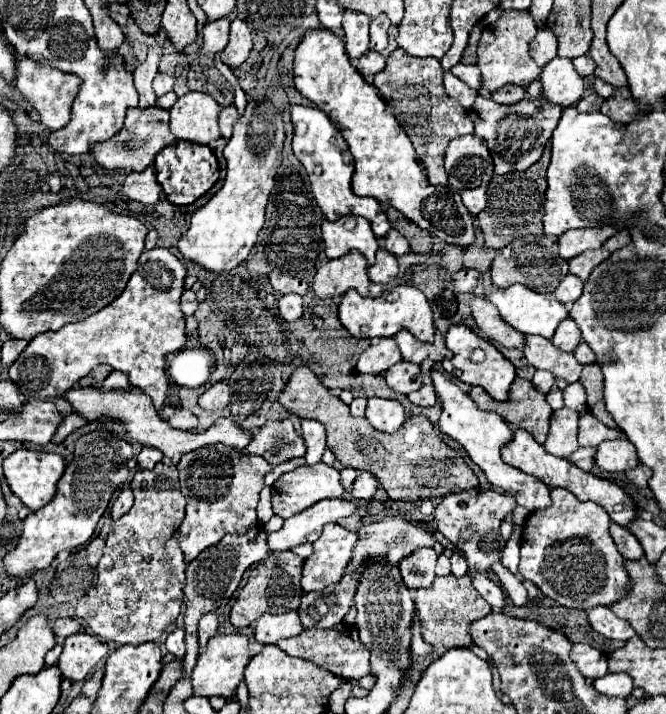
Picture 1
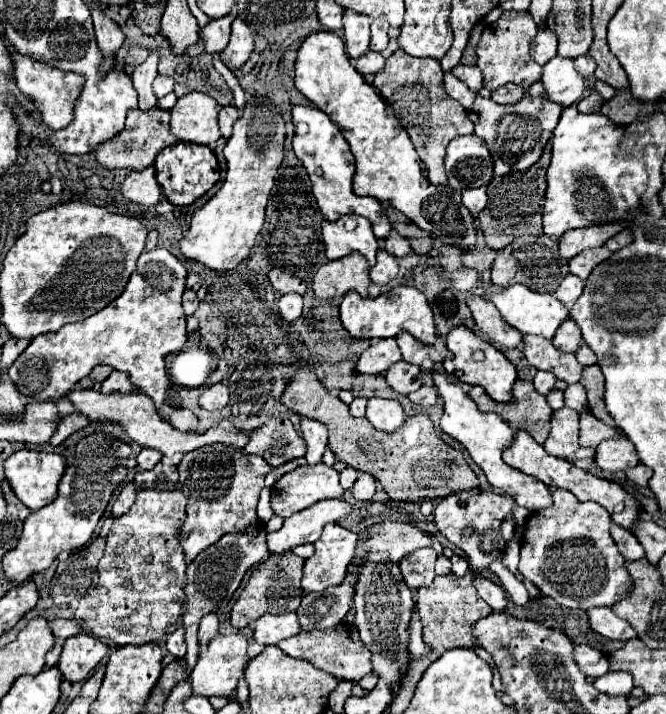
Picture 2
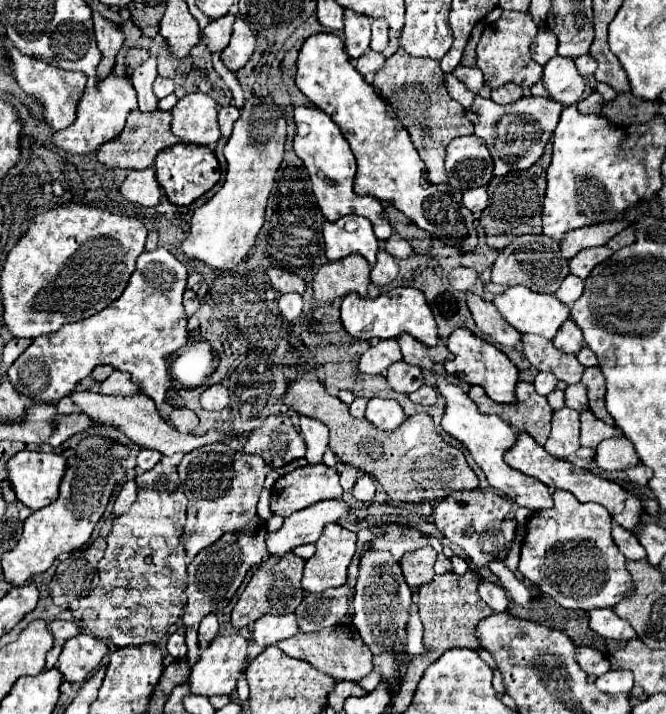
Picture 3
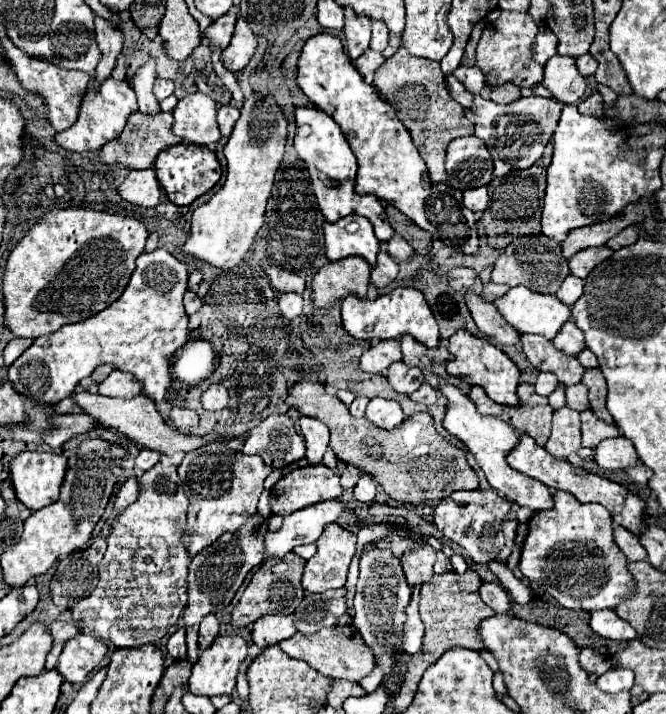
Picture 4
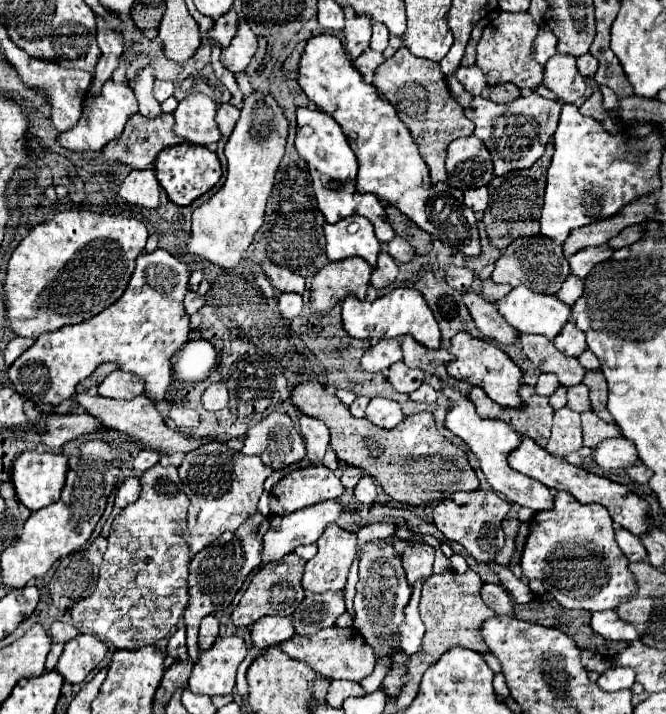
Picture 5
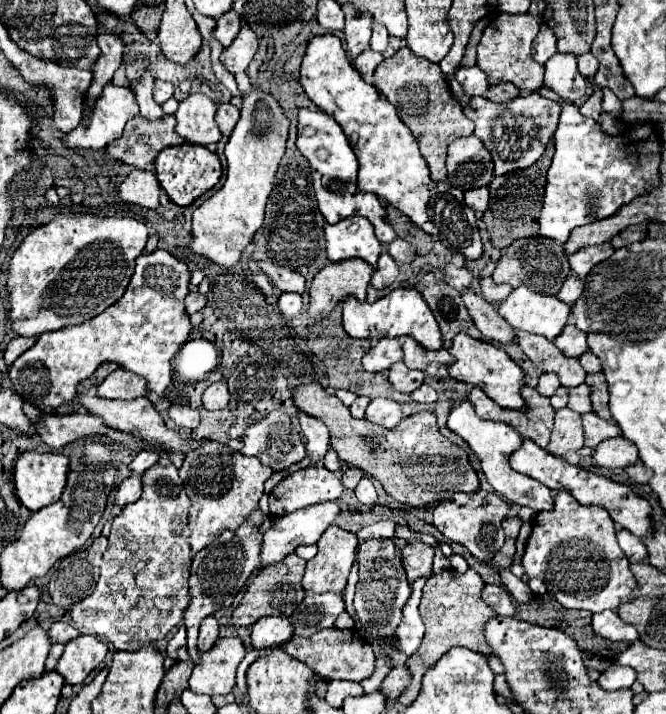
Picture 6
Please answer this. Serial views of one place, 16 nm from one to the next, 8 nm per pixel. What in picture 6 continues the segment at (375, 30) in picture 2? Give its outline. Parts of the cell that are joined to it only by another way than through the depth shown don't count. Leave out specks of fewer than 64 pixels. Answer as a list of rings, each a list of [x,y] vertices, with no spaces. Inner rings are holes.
[[[374,24],[374,32],[372,32],[370,46],[376,52],[384,52],[388,48],[388,30],[384,28],[384,24]]]

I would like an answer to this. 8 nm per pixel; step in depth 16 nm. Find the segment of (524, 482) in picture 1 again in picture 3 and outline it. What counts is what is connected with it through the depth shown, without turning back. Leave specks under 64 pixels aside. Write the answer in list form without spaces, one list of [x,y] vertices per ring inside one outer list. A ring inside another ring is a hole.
[[[438,376],[438,392],[446,398],[446,412],[442,418],[442,428],[452,434],[454,438],[458,438],[474,456],[476,464],[484,470],[486,480],[492,488],[500,490],[500,494],[508,496],[510,500],[514,500],[518,506],[530,508],[530,510],[544,510],[544,508],[552,508],[552,494],[550,488],[544,486],[542,482],[538,482],[536,478],[530,478],[514,468],[510,468],[504,462],[504,452],[510,450],[516,444],[516,430],[510,424],[504,424],[504,420],[500,420],[500,416],[484,416],[478,412],[476,404],[472,404],[472,400],[462,392],[462,388],[450,384],[444,376]]]

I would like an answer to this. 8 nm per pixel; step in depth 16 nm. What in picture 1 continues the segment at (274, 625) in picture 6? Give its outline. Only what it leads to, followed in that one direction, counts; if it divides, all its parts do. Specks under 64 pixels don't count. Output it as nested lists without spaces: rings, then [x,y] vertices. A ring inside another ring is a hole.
[[[298,612],[288,614],[264,614],[256,620],[254,626],[254,640],[258,644],[276,644],[282,638],[292,638],[300,634],[300,618]]]

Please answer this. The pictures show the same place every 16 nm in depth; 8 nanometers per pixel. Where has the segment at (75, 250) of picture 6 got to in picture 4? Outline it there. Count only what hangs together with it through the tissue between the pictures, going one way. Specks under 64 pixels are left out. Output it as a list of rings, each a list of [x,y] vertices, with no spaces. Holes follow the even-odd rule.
[[[82,206],[66,210],[52,210],[38,224],[34,224],[20,244],[12,250],[4,272],[4,304],[6,324],[14,336],[38,338],[56,332],[64,324],[82,322],[118,300],[136,268],[136,258],[144,252],[148,238],[146,226],[136,218],[96,212]]]

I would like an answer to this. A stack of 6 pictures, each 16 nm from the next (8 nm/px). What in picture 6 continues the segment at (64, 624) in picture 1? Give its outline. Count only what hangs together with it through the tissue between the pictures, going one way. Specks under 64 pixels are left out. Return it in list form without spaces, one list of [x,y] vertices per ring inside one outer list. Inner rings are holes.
[[[54,622],[52,628],[50,628],[50,640],[52,640],[52,644],[56,644],[56,642],[66,644],[66,642],[70,642],[76,636],[80,636],[80,632],[74,626],[66,624],[66,622]]]

